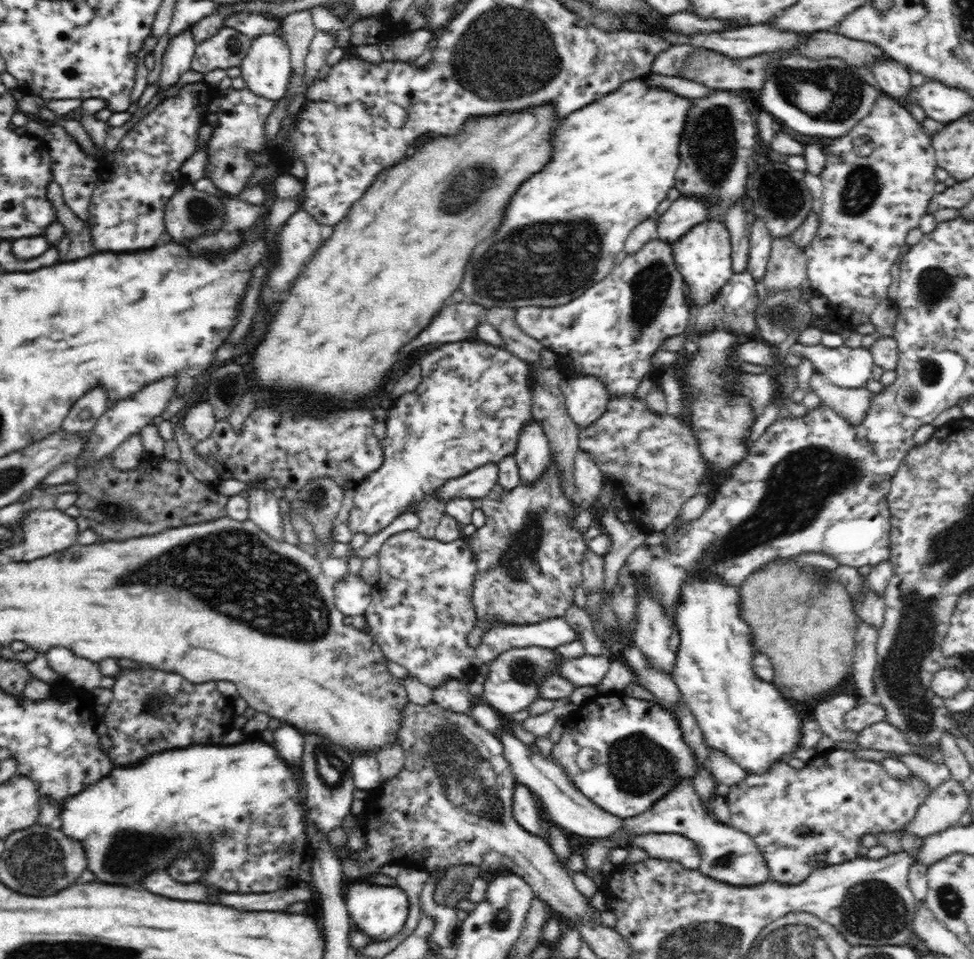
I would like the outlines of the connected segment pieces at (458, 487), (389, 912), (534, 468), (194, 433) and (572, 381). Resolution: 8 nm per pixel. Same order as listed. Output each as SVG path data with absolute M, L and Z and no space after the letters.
M488 463L460 476L460 478L446 480L436 490L436 495L444 502L454 497L481 499L496 486L497 482L498 465L497 463Z
M355 883L344 891L344 903L354 928L377 941L388 940L398 934L404 928L410 910L410 901L406 893L398 886Z
M530 420L520 432L518 448L514 454L521 484L534 484L548 470L551 452L540 423Z
M202 398L188 405L186 411L187 414L184 416L183 422L185 432L195 438L195 442L206 440L212 430L214 430L217 422L210 403L205 398Z
M562 377L559 387L564 395L570 419L574 420L580 430L594 425L606 412L609 394L599 378Z

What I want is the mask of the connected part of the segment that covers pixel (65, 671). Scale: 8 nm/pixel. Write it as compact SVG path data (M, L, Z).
M52 648L48 650L46 656L48 656L50 667L77 688L91 691L100 687L104 675L100 671L99 664L78 658L66 648Z

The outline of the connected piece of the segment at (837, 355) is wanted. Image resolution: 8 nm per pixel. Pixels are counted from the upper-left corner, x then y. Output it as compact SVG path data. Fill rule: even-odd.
M796 342L789 352L809 358L815 371L827 371L830 381L842 388L862 388L872 376L873 356L864 347L828 349L821 343L806 346Z

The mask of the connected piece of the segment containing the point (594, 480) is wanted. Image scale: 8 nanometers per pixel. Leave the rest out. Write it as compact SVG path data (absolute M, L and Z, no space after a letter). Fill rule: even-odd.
M580 450L574 462L574 484L578 489L579 501L581 509L590 508L596 502L598 494L602 489L602 480L604 476L600 467L594 463L592 455L586 451Z

